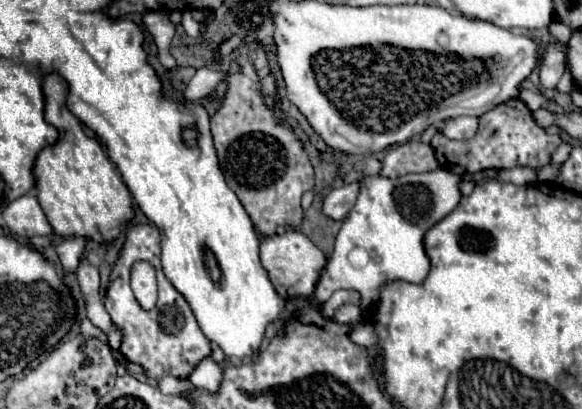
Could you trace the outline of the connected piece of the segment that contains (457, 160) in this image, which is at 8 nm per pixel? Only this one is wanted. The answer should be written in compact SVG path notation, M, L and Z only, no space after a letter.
M513 97L481 115L479 131L471 141L447 139L441 131L437 131L431 139L431 147L435 151L439 167L447 167L451 171L459 169L459 173L475 173L479 169L511 169L517 165L541 169L551 161L551 155L559 145L561 137L547 135L545 129L535 123L531 109L519 97Z

